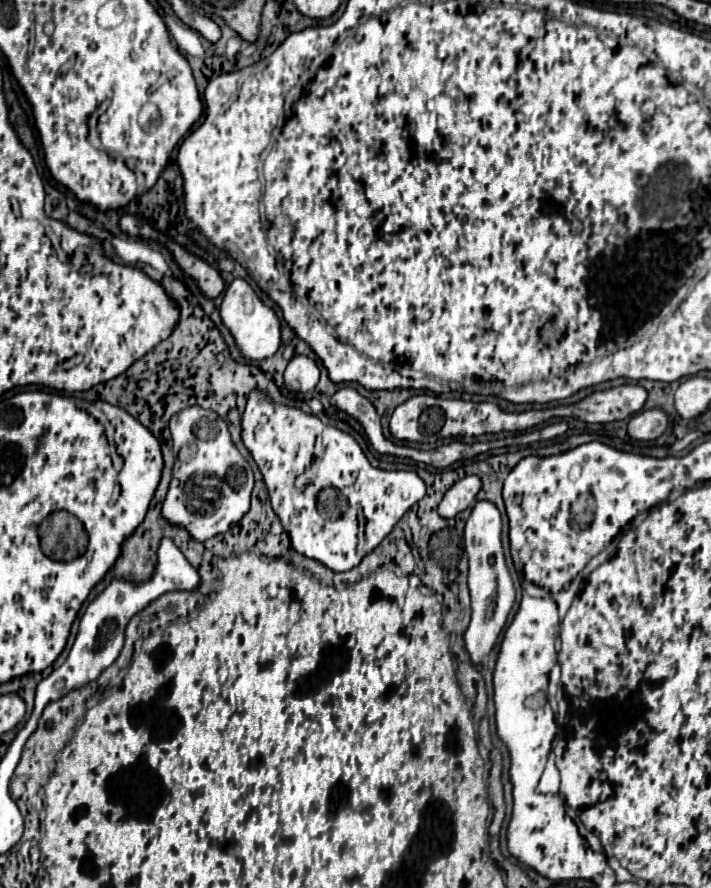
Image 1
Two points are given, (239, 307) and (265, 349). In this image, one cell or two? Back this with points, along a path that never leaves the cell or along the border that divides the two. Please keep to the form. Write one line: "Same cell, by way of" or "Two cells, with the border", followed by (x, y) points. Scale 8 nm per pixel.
Same cell, by way of (255, 328)

